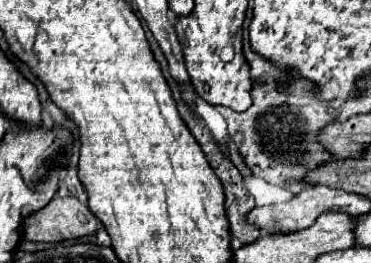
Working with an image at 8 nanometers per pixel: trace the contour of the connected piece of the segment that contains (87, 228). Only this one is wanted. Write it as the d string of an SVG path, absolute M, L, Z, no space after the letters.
M53 197L49 205L25 217L23 239L25 241L63 241L63 239L77 239L83 235L91 235L97 229L99 229L99 219L77 197Z

